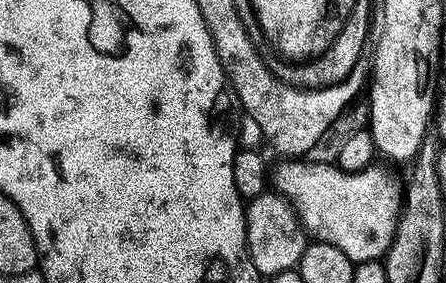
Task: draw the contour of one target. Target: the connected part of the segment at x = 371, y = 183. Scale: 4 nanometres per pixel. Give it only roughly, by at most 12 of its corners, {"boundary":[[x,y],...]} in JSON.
{"boundary":[[299,157],[270,172],[312,240],[386,256],[404,188],[380,165]]}

